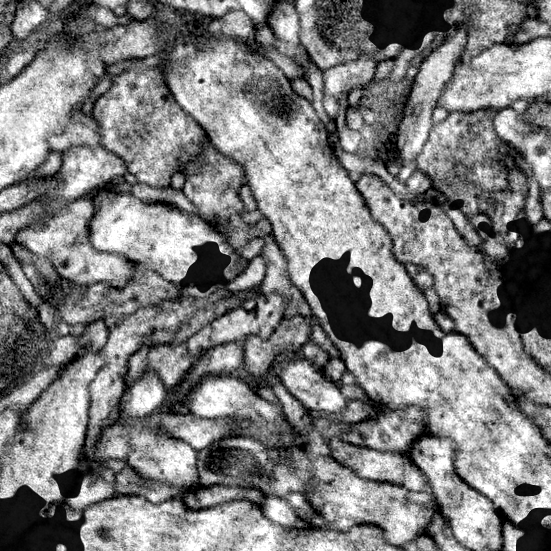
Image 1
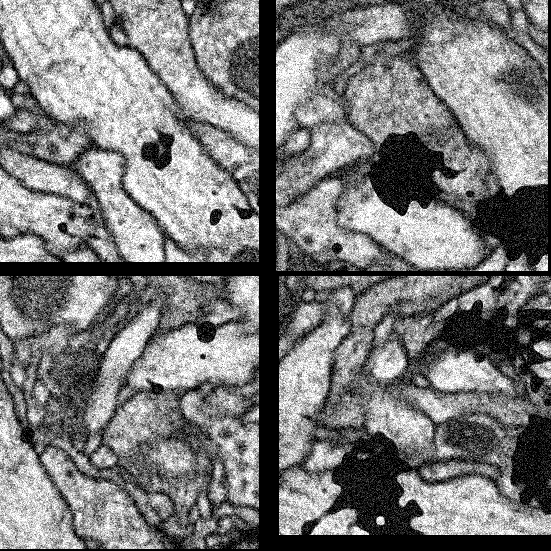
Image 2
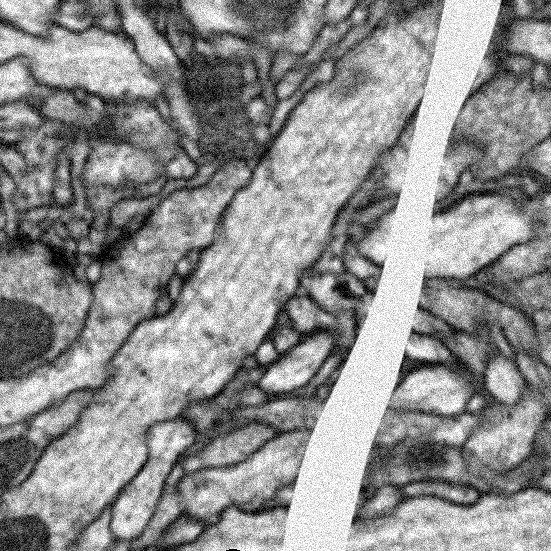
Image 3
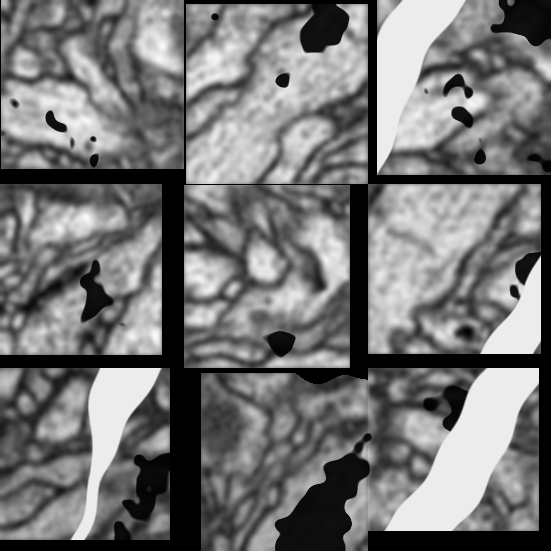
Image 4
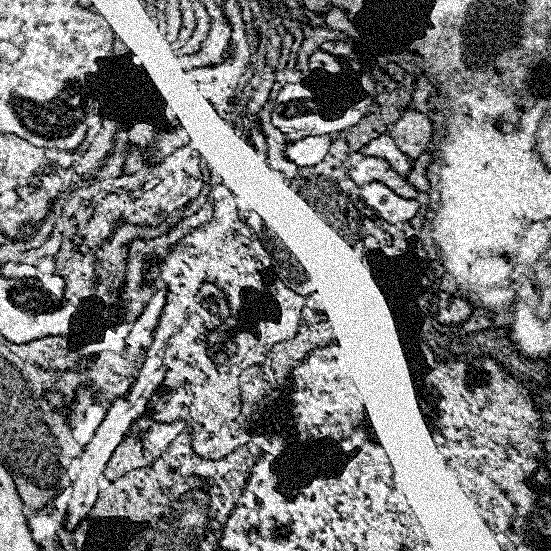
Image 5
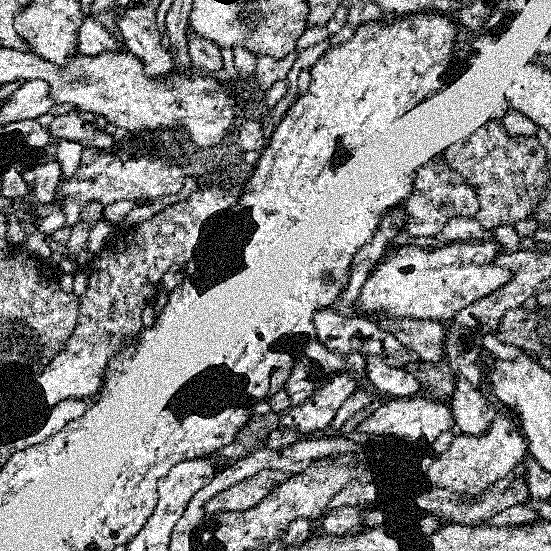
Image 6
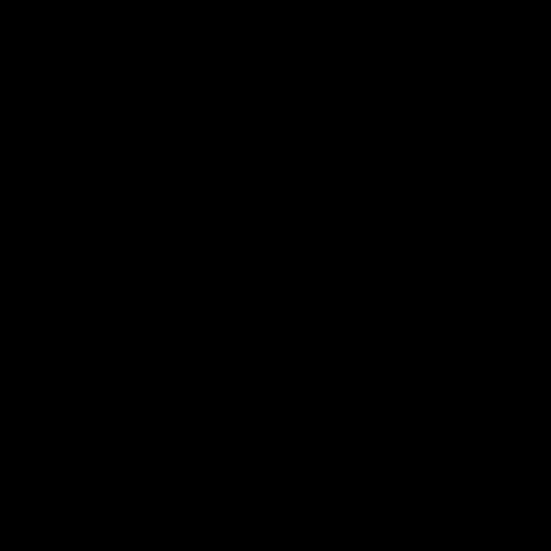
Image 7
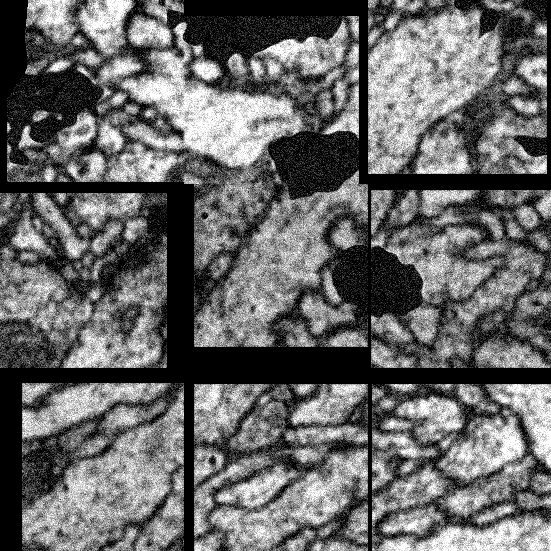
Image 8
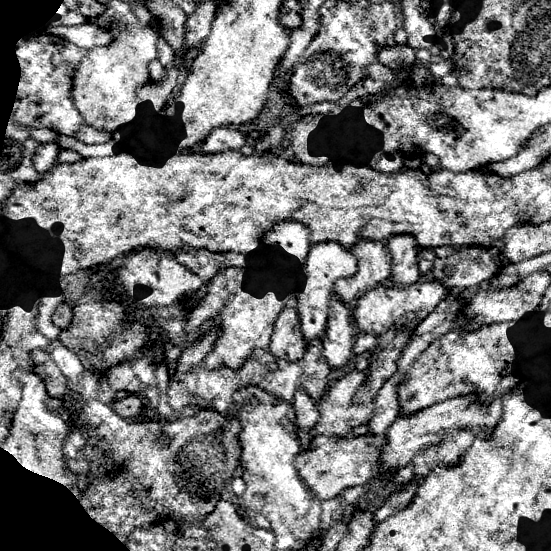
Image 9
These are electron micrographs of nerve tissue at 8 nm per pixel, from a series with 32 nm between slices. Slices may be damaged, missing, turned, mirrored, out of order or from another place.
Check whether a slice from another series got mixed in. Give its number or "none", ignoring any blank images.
5

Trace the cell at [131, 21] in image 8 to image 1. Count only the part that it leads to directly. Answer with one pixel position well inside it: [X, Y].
[531, 29]

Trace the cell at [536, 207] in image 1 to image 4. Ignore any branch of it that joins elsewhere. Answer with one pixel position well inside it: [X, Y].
[5, 248]

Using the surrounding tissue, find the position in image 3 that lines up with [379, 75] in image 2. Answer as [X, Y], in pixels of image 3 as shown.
[525, 89]

